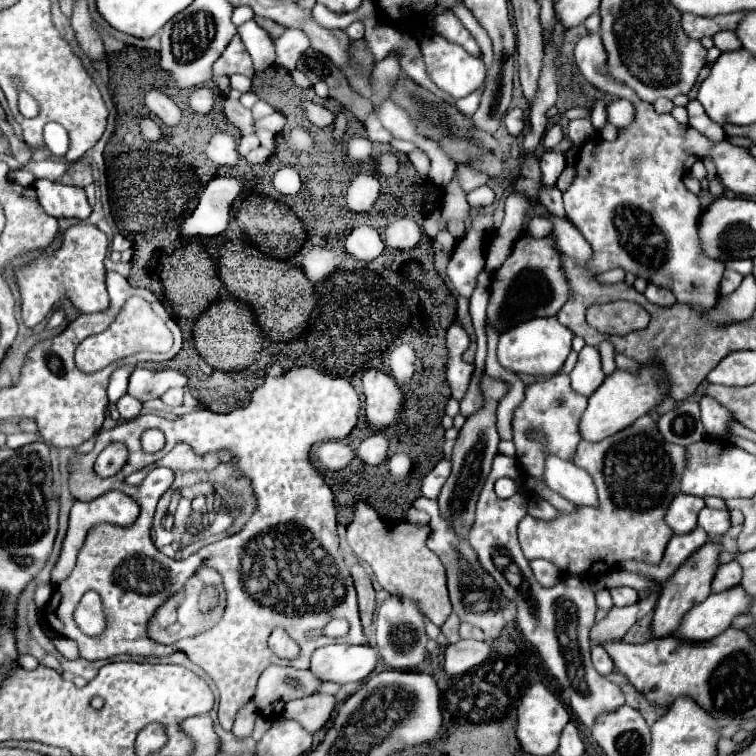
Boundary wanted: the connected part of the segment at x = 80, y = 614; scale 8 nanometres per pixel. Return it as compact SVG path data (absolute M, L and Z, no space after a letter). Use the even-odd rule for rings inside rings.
M86 592L84 598L80 600L76 614L74 614L80 630L88 636L100 636L106 630L106 616L104 616L104 606L102 600L96 592Z

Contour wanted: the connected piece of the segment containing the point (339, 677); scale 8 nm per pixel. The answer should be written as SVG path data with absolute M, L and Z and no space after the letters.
M328 644L312 654L310 670L320 682L362 682L372 674L376 666L376 654L372 646L348 646Z

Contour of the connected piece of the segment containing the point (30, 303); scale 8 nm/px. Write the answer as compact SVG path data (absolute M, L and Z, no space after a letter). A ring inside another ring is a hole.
M78 224L64 234L64 242L56 252L52 252L50 256L40 256L30 266L17 270L15 277L20 297L15 302L15 308L21 312L22 303L24 324L32 328L42 322L46 314L52 310L52 306L58 306L62 298L70 298L72 304L82 314L106 310L110 304L106 290L106 268L104 268L106 250L108 250L108 238L104 236L104 232L100 232L96 226Z

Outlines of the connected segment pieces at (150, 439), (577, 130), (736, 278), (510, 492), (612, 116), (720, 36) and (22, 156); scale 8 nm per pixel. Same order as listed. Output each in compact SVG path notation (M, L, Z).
M158 429L146 430L141 436L141 444L146 452L157 452L165 444L164 434Z
M570 120L568 124L568 138L574 146L582 146L586 140L592 140L596 136L590 120Z
M726 270L724 276L722 276L722 280L720 280L718 294L720 294L720 296L728 296L728 294L732 294L732 292L740 286L742 278L744 278L744 276L738 274L738 272L734 272L734 270Z
M500 478L496 484L494 484L494 492L498 498L510 498L518 492L516 488L516 482L512 478Z
M614 100L608 106L608 122L614 124L616 128L628 126L628 122L632 122L632 114L634 114L634 110L628 100Z
M722 30L722 32L714 34L714 44L716 44L722 52L738 50L738 48L740 48L740 40L738 40L738 36L736 36L732 30Z
M12 138L10 148L12 148L12 156L14 156L22 166L24 166L24 164L30 160L30 156L32 156L32 148L30 148L28 144L24 144L22 140L18 140L18 138Z

